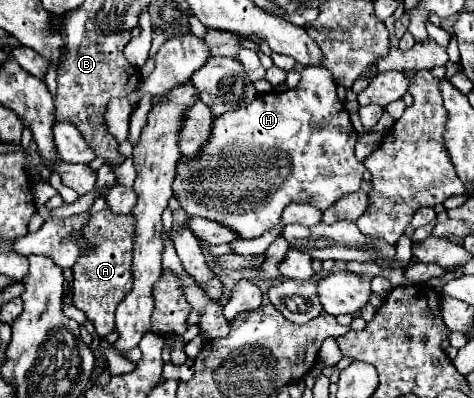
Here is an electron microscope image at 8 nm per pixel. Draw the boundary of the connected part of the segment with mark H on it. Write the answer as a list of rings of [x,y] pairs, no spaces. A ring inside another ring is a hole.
[[[304,67],[302,79],[294,89],[258,95],[248,107],[216,117],[204,151],[192,159],[192,163],[176,169],[176,179],[172,185],[174,197],[190,217],[204,217],[224,223],[242,239],[254,239],[280,223],[280,215],[288,203],[310,203],[324,211],[342,195],[356,193],[366,171],[366,167],[354,157],[356,139],[358,133],[336,95],[332,73],[324,67]]]

